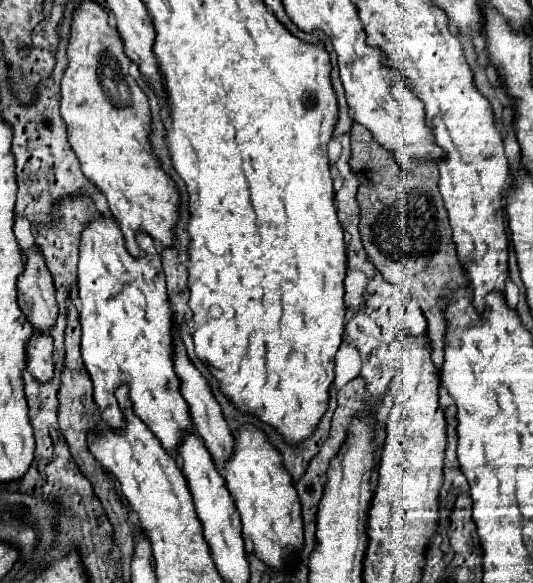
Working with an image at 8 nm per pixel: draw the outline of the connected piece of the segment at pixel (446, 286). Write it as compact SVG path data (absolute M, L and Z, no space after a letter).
M353 124L351 128L351 170L359 178L361 186L357 192L357 202L361 206L361 222L359 232L363 240L363 248L369 254L369 260L375 264L375 268L383 274L385 280L397 284L401 290L407 290L411 294L419 296L421 312L427 318L429 338L433 346L433 362L441 370L443 366L443 350L445 350L445 332L447 332L447 318L445 308L449 304L449 298L467 286L467 276L461 270L455 244L451 240L451 226L447 220L447 210L443 204L443 198L439 194L437 182L439 182L439 168L435 162L421 164L421 176L417 174L403 174L399 162L391 152L381 148L371 132L359 124Z

